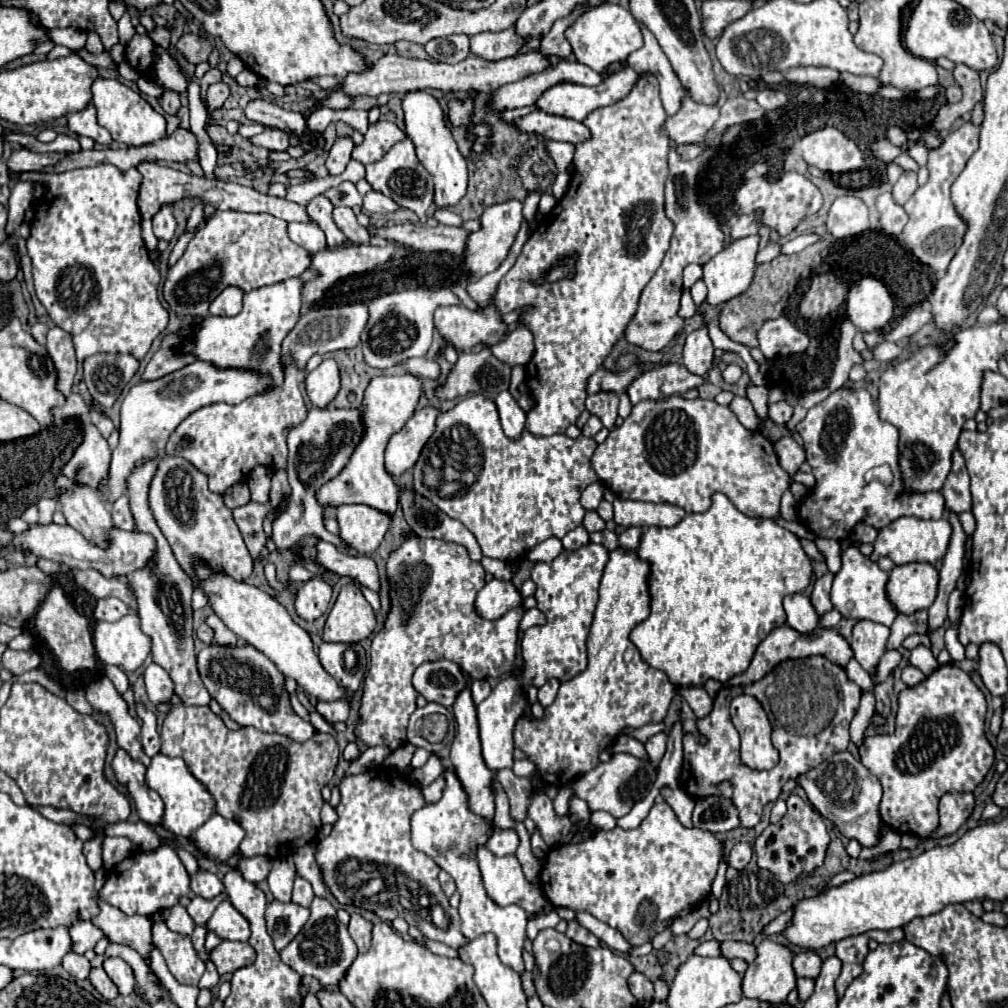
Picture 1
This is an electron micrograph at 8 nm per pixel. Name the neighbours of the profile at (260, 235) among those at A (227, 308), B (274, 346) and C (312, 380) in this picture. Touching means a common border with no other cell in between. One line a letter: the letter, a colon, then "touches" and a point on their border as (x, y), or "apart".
A: touches (220, 293)
B: touches (272, 284)
C: apart

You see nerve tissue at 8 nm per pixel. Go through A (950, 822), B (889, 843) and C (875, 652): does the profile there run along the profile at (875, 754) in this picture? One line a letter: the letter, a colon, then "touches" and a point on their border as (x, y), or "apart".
A: touches (938, 805)
B: touches (895, 830)
C: apart

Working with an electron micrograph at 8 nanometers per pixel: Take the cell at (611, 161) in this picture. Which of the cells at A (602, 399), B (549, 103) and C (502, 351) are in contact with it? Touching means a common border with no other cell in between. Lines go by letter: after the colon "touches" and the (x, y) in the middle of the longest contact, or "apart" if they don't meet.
A: touches (584, 402)
B: touches (615, 102)
C: touches (533, 341)

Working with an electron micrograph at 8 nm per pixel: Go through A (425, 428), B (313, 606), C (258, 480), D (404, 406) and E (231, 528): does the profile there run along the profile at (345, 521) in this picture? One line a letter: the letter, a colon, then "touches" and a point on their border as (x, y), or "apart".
A: apart
B: apart
C: apart
D: touches (368, 506)
E: apart

